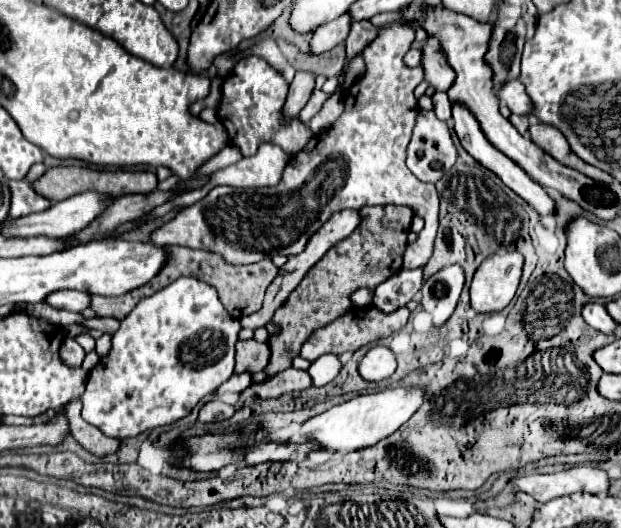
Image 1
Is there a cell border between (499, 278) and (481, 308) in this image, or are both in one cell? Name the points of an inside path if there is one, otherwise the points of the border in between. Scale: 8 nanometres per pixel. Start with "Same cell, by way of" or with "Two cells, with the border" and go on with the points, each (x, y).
Same cell, by way of (486, 289)

